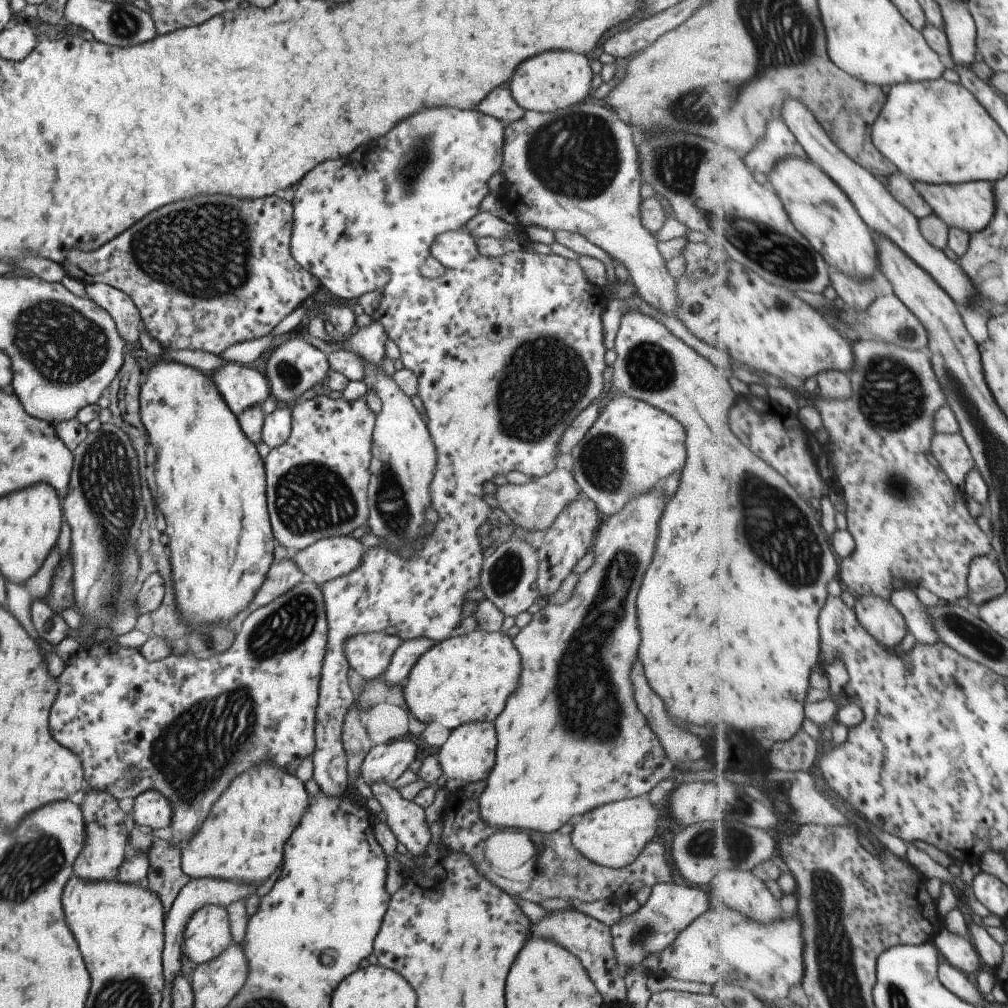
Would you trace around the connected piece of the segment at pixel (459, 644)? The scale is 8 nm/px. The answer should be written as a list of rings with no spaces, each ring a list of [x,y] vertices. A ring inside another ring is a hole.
[[[475,629],[456,638],[448,638],[435,643],[427,650],[411,668],[409,675],[401,684],[403,699],[407,710],[419,722],[437,722],[449,731],[469,722],[493,722],[497,714],[503,710],[507,696],[518,688],[521,671],[520,657],[514,648],[511,638],[500,632]]]

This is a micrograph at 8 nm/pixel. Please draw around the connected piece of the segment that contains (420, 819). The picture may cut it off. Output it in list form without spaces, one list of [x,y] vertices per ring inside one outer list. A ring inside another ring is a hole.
[[[382,781],[371,783],[368,788],[381,806],[381,814],[397,843],[401,843],[412,857],[419,859],[427,856],[430,835],[424,810],[412,801],[404,800],[397,791]]]

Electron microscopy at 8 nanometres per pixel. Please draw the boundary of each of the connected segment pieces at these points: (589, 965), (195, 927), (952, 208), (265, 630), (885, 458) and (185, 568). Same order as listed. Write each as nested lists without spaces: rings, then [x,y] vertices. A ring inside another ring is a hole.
[[[568,908],[546,912],[540,919],[531,922],[529,933],[543,941],[550,941],[575,956],[604,1003],[626,1002],[626,987],[622,972],[614,966],[609,927]]]
[[[206,905],[186,922],[181,936],[182,954],[193,964],[209,963],[231,944],[226,910]]]
[[[972,181],[959,185],[915,184],[917,191],[949,227],[962,229],[969,235],[978,234],[988,228],[998,211],[996,186],[990,181]]]
[[[304,579],[270,604],[250,611],[240,625],[241,628],[231,646],[222,654],[215,654],[207,659],[199,659],[185,652],[180,655],[174,653],[155,662],[147,662],[137,652],[138,648],[123,648],[112,640],[109,644],[91,644],[91,646],[79,648],[64,663],[63,671],[56,677],[57,696],[50,706],[47,726],[51,728],[51,736],[55,742],[71,750],[75,756],[79,756],[85,785],[92,790],[107,792],[115,800],[141,794],[147,788],[157,790],[170,805],[171,817],[168,827],[171,830],[171,839],[169,842],[173,845],[179,844],[179,848],[183,848],[185,842],[196,836],[209,815],[213,802],[221,796],[221,792],[235,776],[244,774],[249,771],[249,768],[257,767],[262,763],[270,763],[282,772],[294,775],[299,764],[307,756],[312,756],[315,749],[314,725],[319,697],[318,683],[322,661],[326,654],[326,617],[319,586]]]
[[[863,338],[854,343],[853,346],[856,357],[855,369],[850,373],[850,380],[852,381],[854,391],[853,397],[850,400],[832,400],[820,396],[815,402],[813,401],[813,406],[821,414],[824,428],[827,434],[829,434],[826,449],[834,465],[835,482],[837,482],[842,491],[843,498],[846,500],[847,529],[856,541],[854,554],[843,559],[840,582],[843,588],[849,588],[858,599],[874,595],[875,597],[882,597],[884,600],[889,601],[892,599],[893,592],[895,591],[893,580],[899,580],[908,583],[914,588],[922,586],[928,589],[939,598],[940,602],[953,603],[955,600],[964,598],[969,594],[968,582],[971,564],[979,557],[985,557],[986,555],[993,556],[995,553],[992,546],[992,538],[988,537],[979,528],[975,516],[971,516],[972,512],[969,512],[969,506],[967,506],[968,497],[965,490],[954,485],[947,472],[944,472],[943,468],[941,468],[939,460],[935,460],[935,456],[931,454],[931,446],[934,444],[935,439],[934,416],[944,405],[947,405],[948,397],[941,386],[941,382],[938,380],[937,374],[934,372],[930,354],[925,356],[920,350],[902,348],[897,344],[887,343],[875,338]],[[899,484],[907,486],[907,488],[903,488],[903,492],[907,492],[907,496],[899,494]]]
[[[160,359],[154,362],[145,382],[140,385],[138,393],[138,412],[140,422],[147,430],[149,446],[155,451],[155,461],[152,466],[155,476],[157,494],[154,495],[154,506],[161,512],[165,519],[164,534],[167,536],[167,544],[170,552],[170,570],[172,584],[170,590],[174,593],[176,608],[180,611],[180,619],[187,627],[197,623],[219,623],[227,626],[239,611],[246,609],[253,599],[257,588],[263,583],[267,570],[271,567],[273,560],[273,538],[268,520],[266,508],[266,479],[264,462],[258,456],[257,450],[240,430],[236,416],[227,408],[223,398],[219,395],[212,378],[202,374],[199,370],[184,366],[176,361]]]

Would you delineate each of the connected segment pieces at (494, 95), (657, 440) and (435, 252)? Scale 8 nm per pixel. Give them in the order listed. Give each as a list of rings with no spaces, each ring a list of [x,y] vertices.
[[[505,85],[493,88],[477,105],[479,113],[491,116],[503,123],[511,123],[524,114],[512,99]]]
[[[617,396],[600,410],[595,422],[589,426],[589,429],[569,453],[573,457],[571,474],[579,492],[591,500],[601,518],[607,518],[617,514],[623,506],[629,503],[631,498],[653,490],[661,478],[667,478],[669,474],[679,472],[683,468],[683,464],[685,464],[685,430],[677,420],[673,420],[665,412],[629,396]]]
[[[463,229],[438,235],[430,247],[430,257],[444,270],[463,270],[477,256],[481,255],[476,248],[476,239]]]

